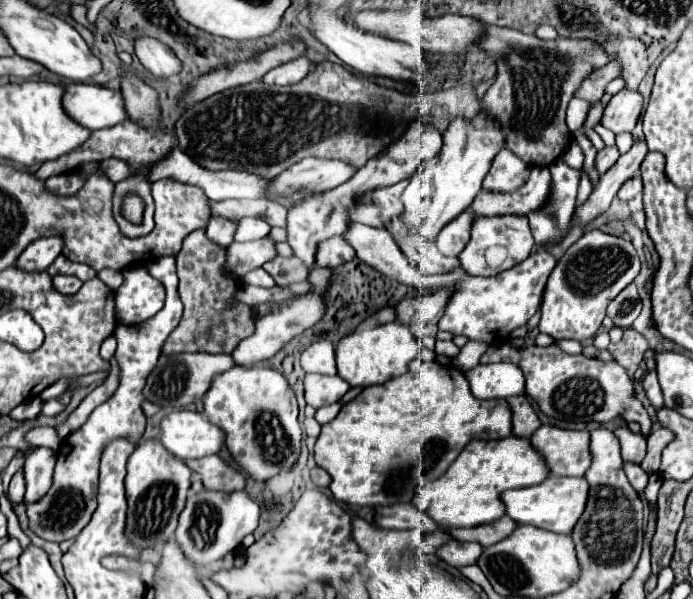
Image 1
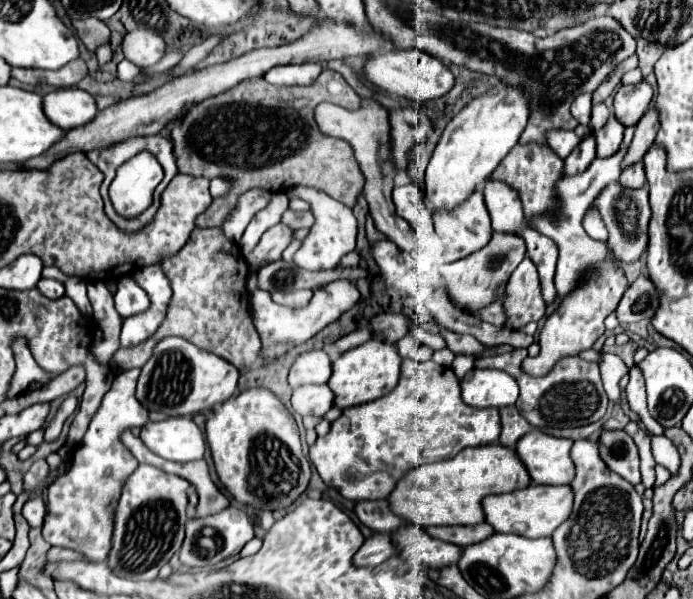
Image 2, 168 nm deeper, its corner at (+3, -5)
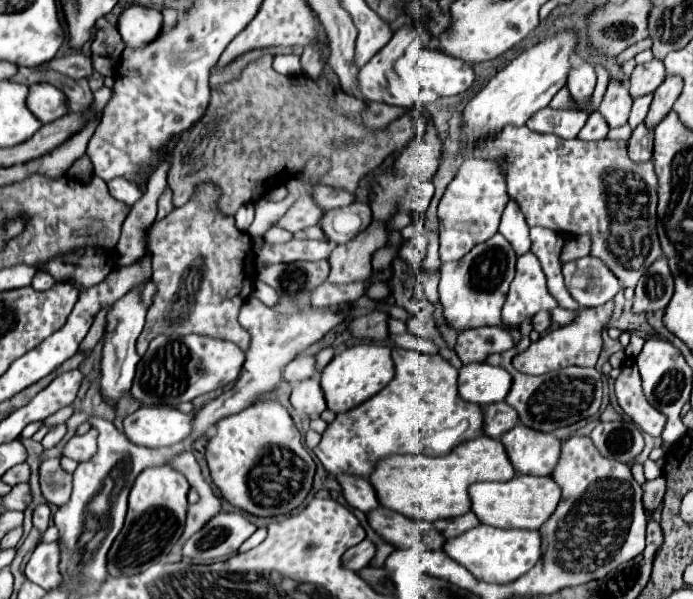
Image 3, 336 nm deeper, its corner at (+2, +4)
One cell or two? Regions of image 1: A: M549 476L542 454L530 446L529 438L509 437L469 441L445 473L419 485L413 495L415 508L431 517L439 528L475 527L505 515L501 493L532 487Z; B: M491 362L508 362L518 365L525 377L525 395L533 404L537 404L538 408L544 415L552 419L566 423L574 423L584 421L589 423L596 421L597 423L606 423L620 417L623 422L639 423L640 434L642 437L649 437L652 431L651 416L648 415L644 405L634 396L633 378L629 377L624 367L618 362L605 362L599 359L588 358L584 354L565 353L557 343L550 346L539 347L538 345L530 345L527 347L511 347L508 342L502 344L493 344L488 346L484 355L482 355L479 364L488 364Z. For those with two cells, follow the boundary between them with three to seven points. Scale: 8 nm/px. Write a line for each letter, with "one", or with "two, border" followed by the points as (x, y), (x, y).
A: one
B: one

